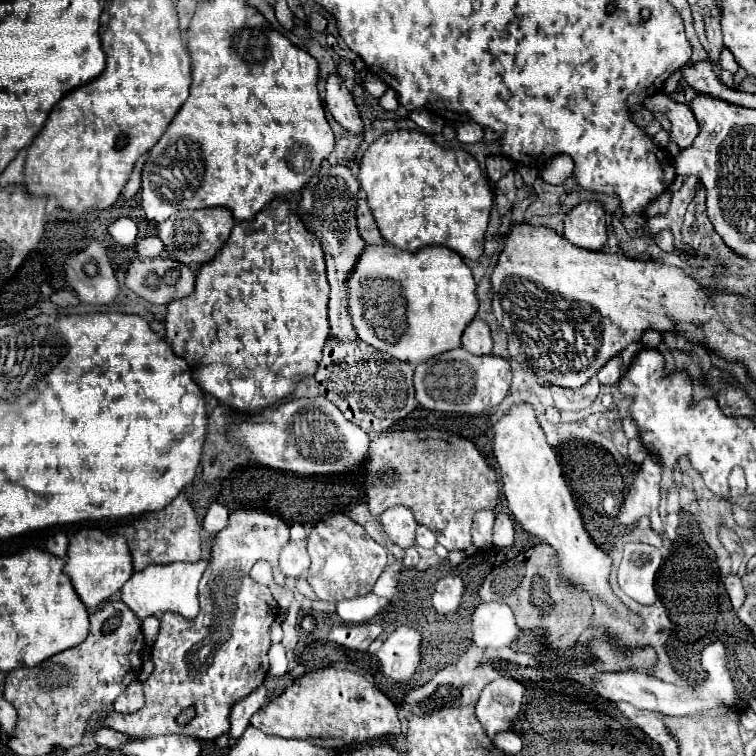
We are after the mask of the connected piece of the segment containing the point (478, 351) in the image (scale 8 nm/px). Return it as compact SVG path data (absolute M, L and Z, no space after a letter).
M474 317L470 325L462 333L462 347L468 349L474 355L486 355L492 353L492 337L490 327L486 321Z

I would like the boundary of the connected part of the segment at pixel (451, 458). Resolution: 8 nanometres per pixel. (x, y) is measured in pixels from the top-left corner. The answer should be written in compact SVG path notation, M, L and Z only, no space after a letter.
M443 429L386 431L370 441L370 455L362 469L364 503L372 515L382 515L394 505L404 505L412 511L418 525L426 525L436 533L438 543L448 551L464 551L470 539L472 517L480 509L494 509L498 503L498 483L494 469L488 467L476 445L464 437L452 435Z

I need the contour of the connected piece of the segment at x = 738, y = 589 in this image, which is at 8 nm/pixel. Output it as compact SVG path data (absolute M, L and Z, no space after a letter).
M730 573L726 579L724 579L724 585L726 585L726 591L730 595L730 601L734 611L738 611L744 603L744 587L742 587L742 581L738 575Z

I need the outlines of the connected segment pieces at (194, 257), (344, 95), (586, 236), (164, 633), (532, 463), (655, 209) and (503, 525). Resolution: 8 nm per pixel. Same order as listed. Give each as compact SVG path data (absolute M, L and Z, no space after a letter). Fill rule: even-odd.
M200 209L200 211L180 211L168 221L158 225L158 237L164 243L164 249L170 259L184 265L202 265L212 261L216 253L224 247L234 227L234 217L228 209Z
M338 75L328 77L326 81L326 107L332 113L332 117L348 131L354 135L360 135L364 131L364 123L360 117L360 111L350 95L350 91L346 89L344 81Z
M582 201L564 217L564 237L582 249L600 251L608 239L604 209L598 201Z
M236 509L230 513L228 527L222 529L214 537L214 549L210 563L204 571L204 577L200 581L200 617L196 621L184 621L182 617L176 617L176 613L164 613L160 621L160 633L152 647L152 661L154 671L144 681L144 693L146 703L140 711L124 715L124 713L106 713L100 721L100 727L124 733L134 739L142 737L156 737L156 735L188 735L194 739L216 739L222 733L230 731L230 709L234 703L250 695L266 677L268 671L268 649L270 649L270 625L276 619L278 605L272 599L268 587L258 585L250 577L250 569L256 561L264 559L274 569L274 579L278 583L284 583L284 575L278 569L278 553L280 549L290 541L290 525L280 519L274 513L268 513L264 509ZM188 709L196 709L196 717L180 727L176 723L176 717Z
M528 403L510 407L494 425L494 433L496 433L492 441L494 457L498 461L500 475L502 475L502 491L506 495L506 501L514 519L528 533L540 537L544 543L552 545L558 551L560 569L562 569L562 575L568 577L568 581L580 585L588 593L600 595L616 609L620 617L628 619L634 625L640 625L640 617L630 613L618 601L618 597L612 593L608 585L612 561L602 549L598 549L592 543L590 535L586 533L582 517L574 505L570 487L562 477L562 467L558 463L558 457L554 449L548 445L544 431L536 421L534 407Z
M664 191L662 195L658 195L652 203L648 203L648 207L644 209L644 215L648 217L656 217L656 215L666 215L668 207L672 201L672 191Z
M506 513L496 515L496 525L494 525L494 545L508 549L514 545L514 523Z

